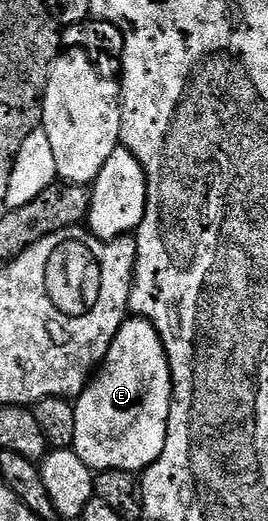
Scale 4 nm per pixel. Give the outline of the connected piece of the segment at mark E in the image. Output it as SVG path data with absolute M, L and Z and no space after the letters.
M128 318L113 338L107 357L99 365L93 379L74 401L77 430L73 451L85 466L96 473L105 470L125 470L142 473L150 464L157 462L161 450L165 450L167 423L171 413L171 367L165 354L165 346L159 331L142 318Z

